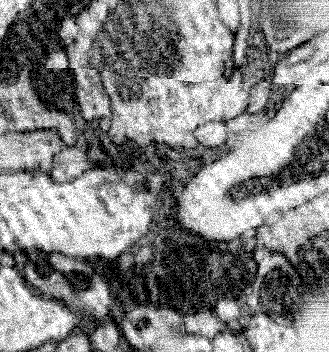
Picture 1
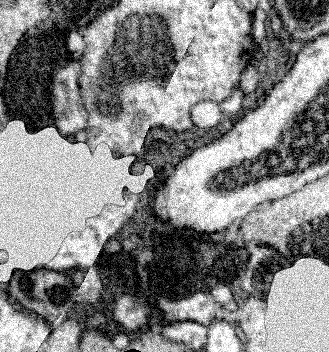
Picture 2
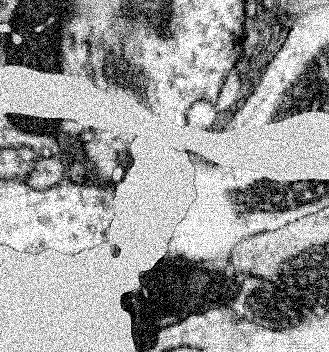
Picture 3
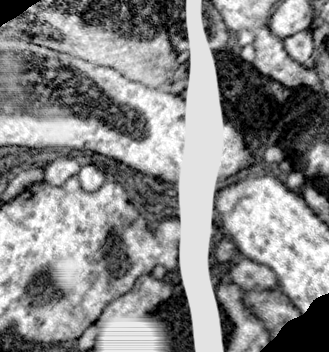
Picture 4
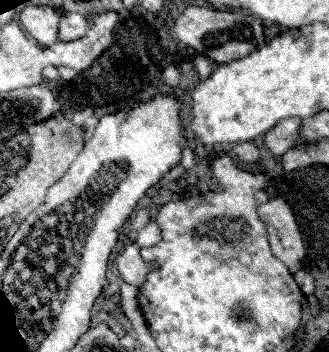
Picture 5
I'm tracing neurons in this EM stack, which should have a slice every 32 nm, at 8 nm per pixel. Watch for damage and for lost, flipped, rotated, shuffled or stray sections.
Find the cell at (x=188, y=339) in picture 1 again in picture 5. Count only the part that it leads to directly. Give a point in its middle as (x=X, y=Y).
(x=71, y=25)

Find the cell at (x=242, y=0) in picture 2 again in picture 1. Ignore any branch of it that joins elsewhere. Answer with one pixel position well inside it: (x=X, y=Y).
(x=228, y=5)

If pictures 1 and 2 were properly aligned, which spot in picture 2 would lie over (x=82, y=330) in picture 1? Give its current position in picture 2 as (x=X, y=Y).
(x=73, y=315)

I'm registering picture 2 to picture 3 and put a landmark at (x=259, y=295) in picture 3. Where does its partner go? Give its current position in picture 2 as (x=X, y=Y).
(x=265, y=270)

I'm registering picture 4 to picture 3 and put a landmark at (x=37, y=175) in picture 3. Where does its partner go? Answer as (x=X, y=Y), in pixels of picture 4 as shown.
(x=259, y=280)

